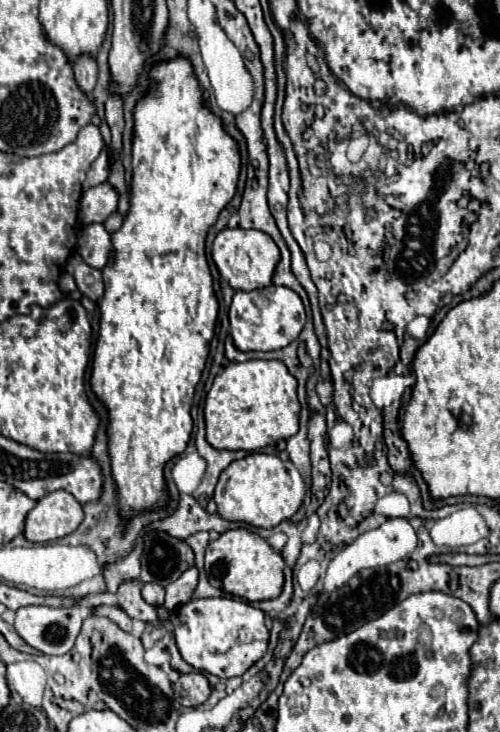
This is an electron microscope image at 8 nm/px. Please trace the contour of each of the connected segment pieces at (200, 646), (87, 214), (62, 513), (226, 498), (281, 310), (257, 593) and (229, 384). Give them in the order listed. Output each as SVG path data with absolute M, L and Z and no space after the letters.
M233 597L193 599L171 613L171 623L183 659L195 669L223 679L243 675L267 653L269 647L265 613L249 605L247 601L239 601Z
M109 183L89 187L79 203L79 219L83 225L103 223L115 211L117 211L117 191Z
M53 491L39 499L25 521L25 537L31 543L61 539L77 529L83 521L81 503L67 491Z
M251 453L233 461L219 477L215 487L217 513L227 521L239 521L253 527L273 529L281 521L297 513L305 497L305 483L291 461L281 461L277 455Z
M269 285L255 291L237 291L229 309L231 335L241 351L275 351L287 347L299 337L307 315L301 297L289 287Z
M249 529L225 531L217 541L209 541L205 551L205 571L213 587L247 599L265 601L281 595L283 589L283 557L271 549L271 545Z
M277 361L231 363L213 381L205 399L207 443L215 449L257 451L293 437L299 429L297 379Z

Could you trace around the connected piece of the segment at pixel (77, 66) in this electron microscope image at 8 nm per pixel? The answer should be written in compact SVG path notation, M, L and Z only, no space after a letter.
M79 55L73 61L73 71L75 71L75 79L81 85L81 89L85 93L91 93L97 83L97 59L91 55Z

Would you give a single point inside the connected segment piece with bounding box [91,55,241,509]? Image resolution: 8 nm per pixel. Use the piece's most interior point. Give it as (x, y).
(158, 313)

